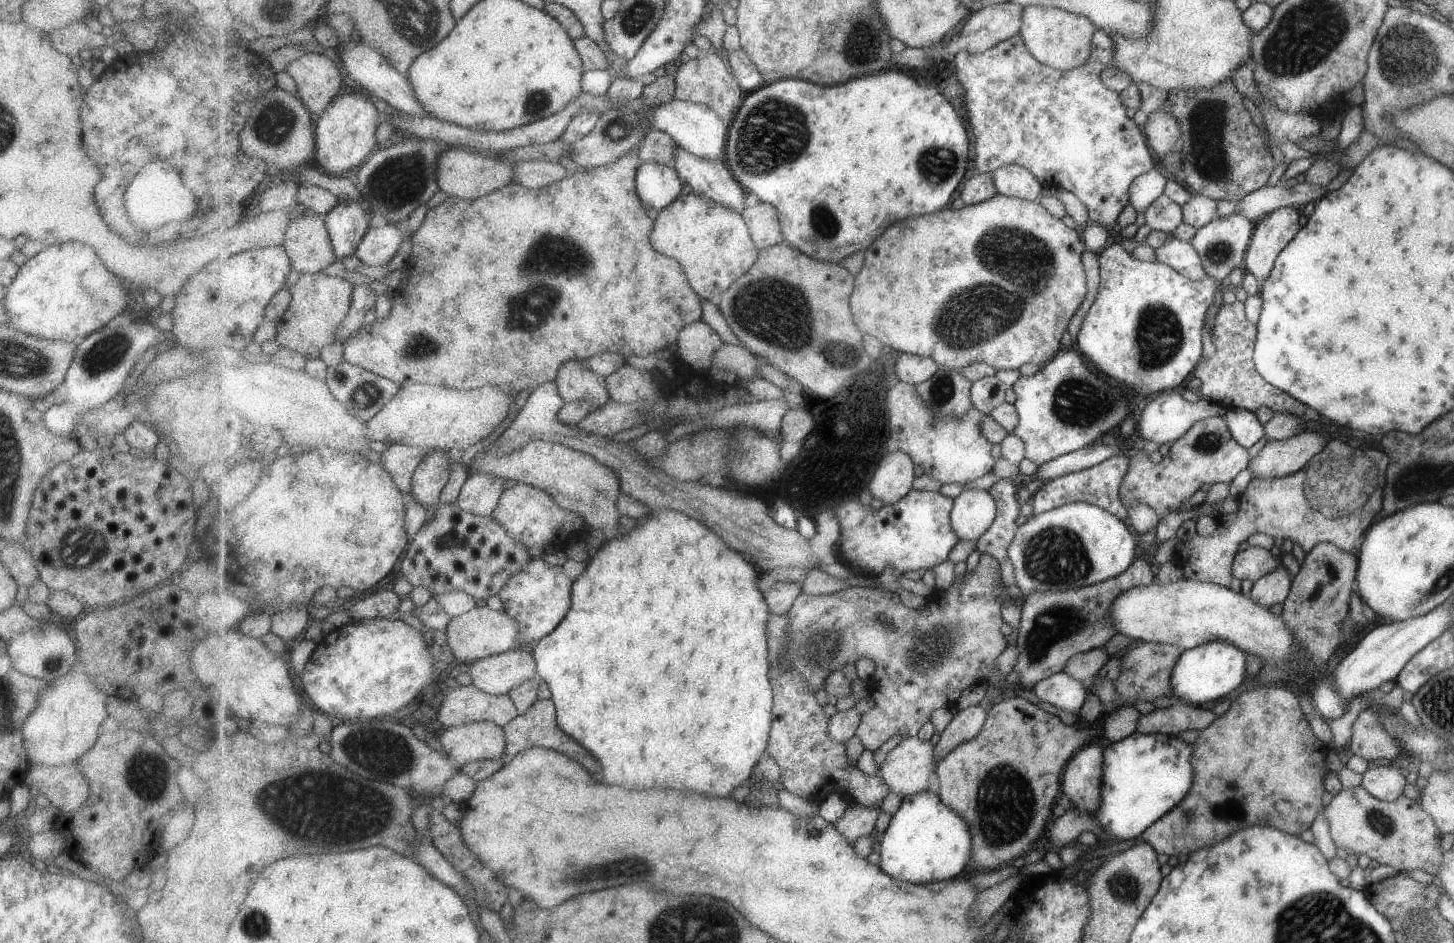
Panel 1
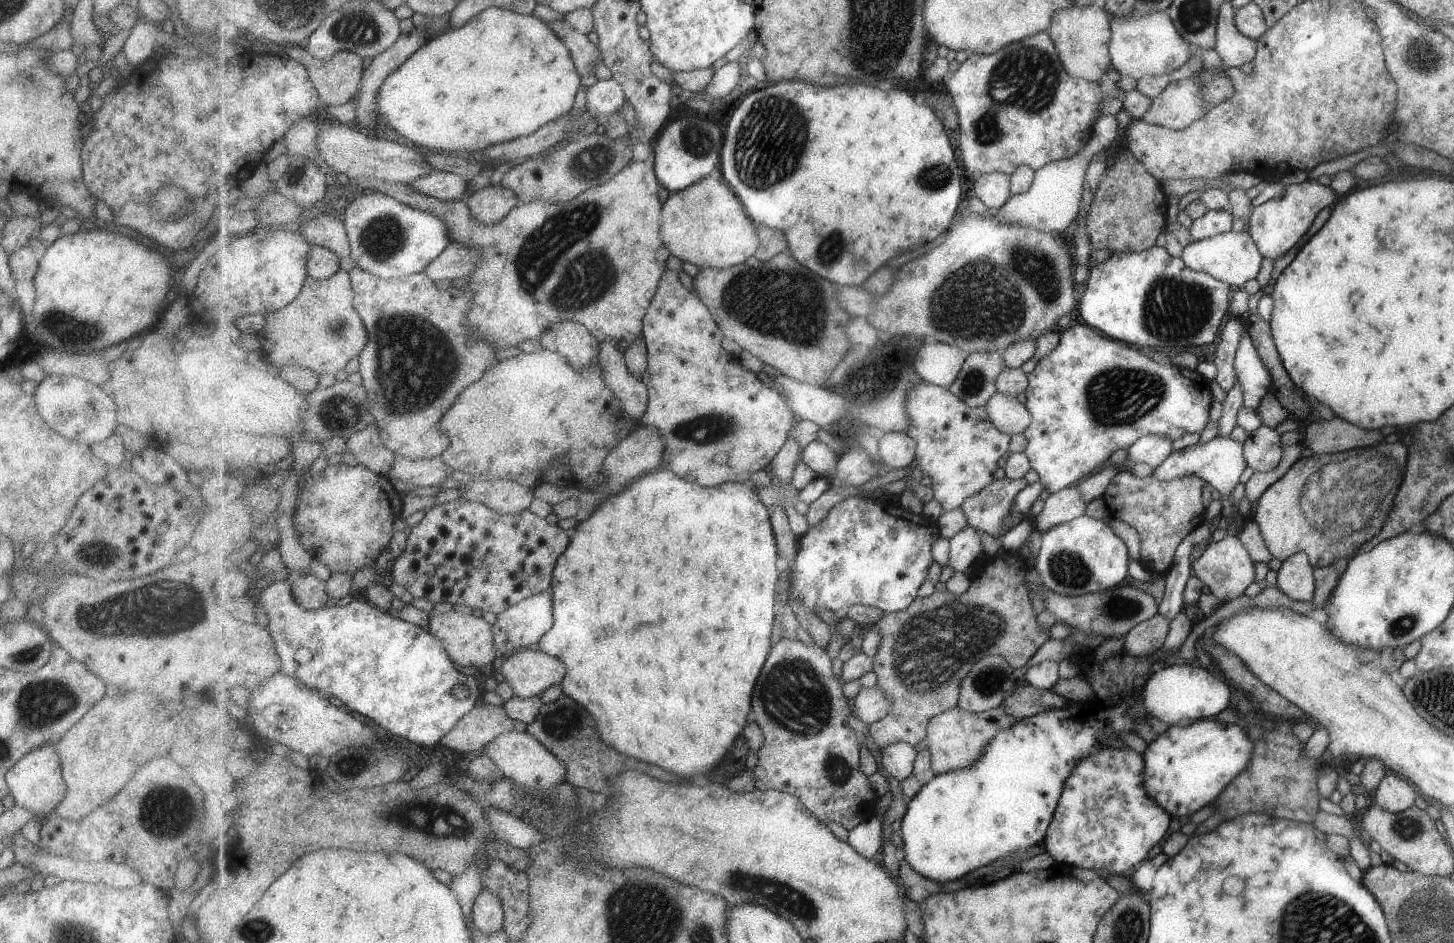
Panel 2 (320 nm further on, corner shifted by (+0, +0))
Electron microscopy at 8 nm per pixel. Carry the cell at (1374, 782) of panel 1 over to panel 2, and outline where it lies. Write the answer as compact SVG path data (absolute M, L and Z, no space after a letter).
M1384 774L1380 784L1373 793L1373 803L1390 813L1400 813L1413 805L1417 798L1411 784L1395 774Z

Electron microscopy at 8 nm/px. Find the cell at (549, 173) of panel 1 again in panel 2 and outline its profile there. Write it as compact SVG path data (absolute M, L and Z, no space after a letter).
M492 183L475 191L466 203L476 221L495 226L522 202L515 192Z

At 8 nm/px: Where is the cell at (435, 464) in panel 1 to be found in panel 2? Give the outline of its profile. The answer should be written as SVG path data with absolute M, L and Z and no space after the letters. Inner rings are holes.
M357 266L350 275L356 292L356 309L368 328L369 342L358 356L361 384L367 389L370 412L375 415L375 424L380 427L382 441L397 455L414 461L443 456L452 446L452 438L441 428L441 420L457 402L459 394L483 378L495 352L489 342L475 340L471 334L468 315L472 310L472 298L460 288L437 288L435 281L425 271L404 278L384 279ZM401 394L429 394L435 398L431 400L429 396L423 398Z

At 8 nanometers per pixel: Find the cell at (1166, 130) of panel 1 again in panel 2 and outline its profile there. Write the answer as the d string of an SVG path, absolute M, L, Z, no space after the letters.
M1197 75L1169 81L1161 94L1152 99L1150 107L1140 119L1174 131L1188 127L1213 107L1204 101L1201 88Z

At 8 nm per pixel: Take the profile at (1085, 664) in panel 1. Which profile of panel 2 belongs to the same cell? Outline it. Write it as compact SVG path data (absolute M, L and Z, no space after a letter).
M1157 612L1151 618L1136 624L1126 632L1123 653L1142 660L1147 654L1157 652L1170 632L1169 624L1170 621Z

